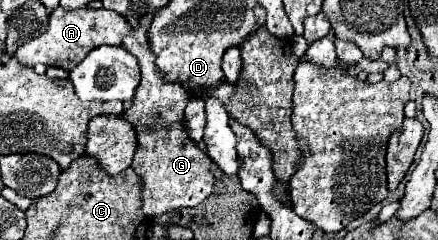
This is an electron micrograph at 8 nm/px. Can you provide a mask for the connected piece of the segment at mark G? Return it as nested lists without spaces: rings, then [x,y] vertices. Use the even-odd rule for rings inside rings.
[[[141,23],[133,25],[121,45],[133,53],[141,65],[141,85],[137,87],[133,105],[123,117],[135,127],[139,137],[139,149],[131,167],[143,179],[143,213],[147,217],[159,217],[181,207],[195,207],[211,195],[215,179],[209,173],[211,159],[185,135],[181,127],[183,111],[189,101],[187,91],[179,83],[165,83],[161,75],[157,75],[157,67],[147,45],[147,29],[141,27]]]

